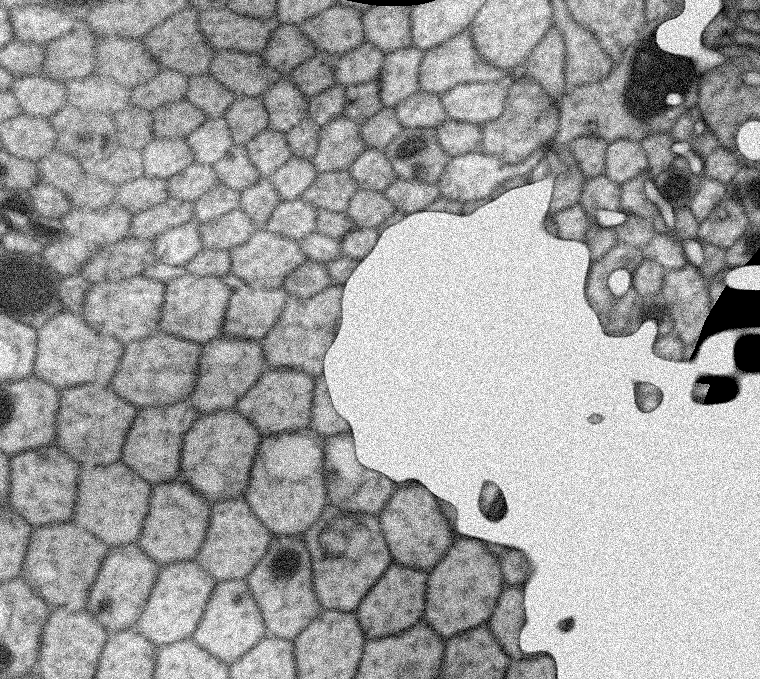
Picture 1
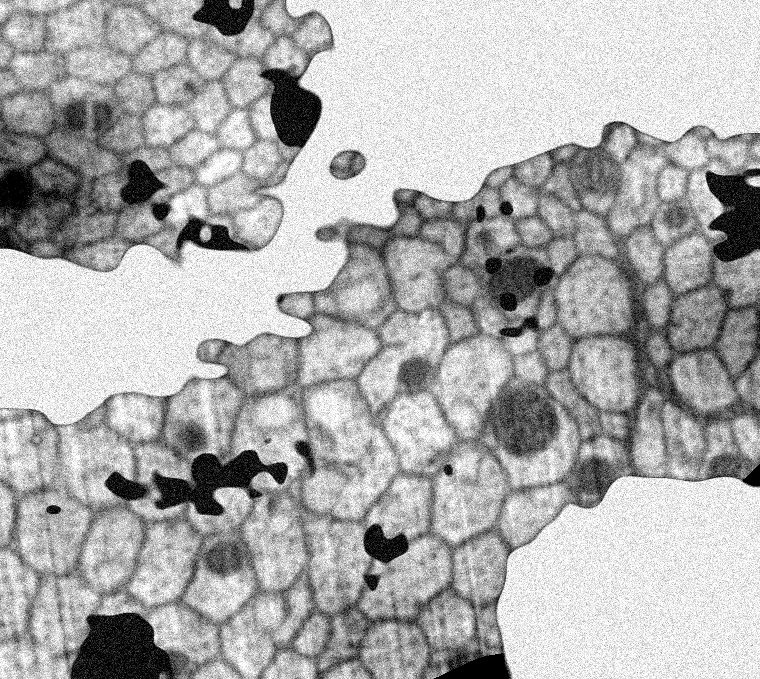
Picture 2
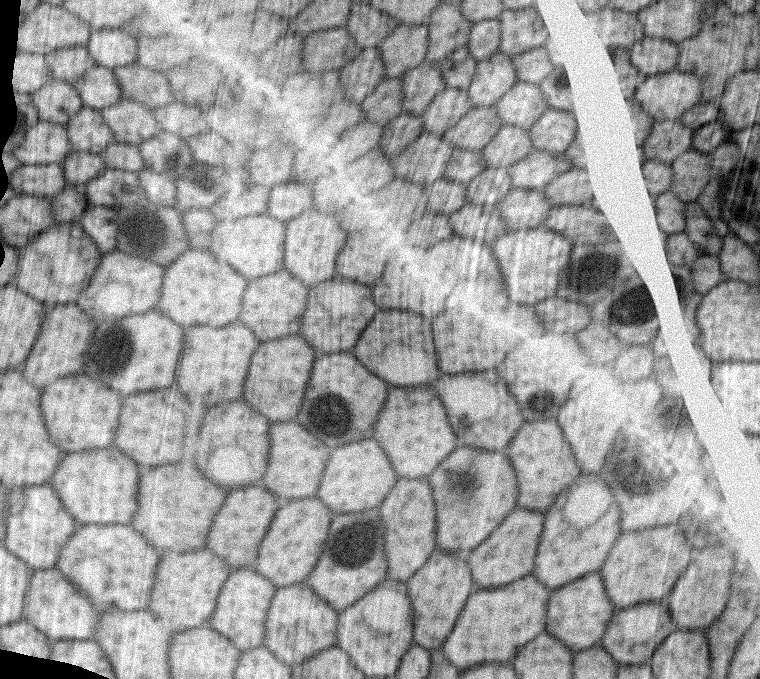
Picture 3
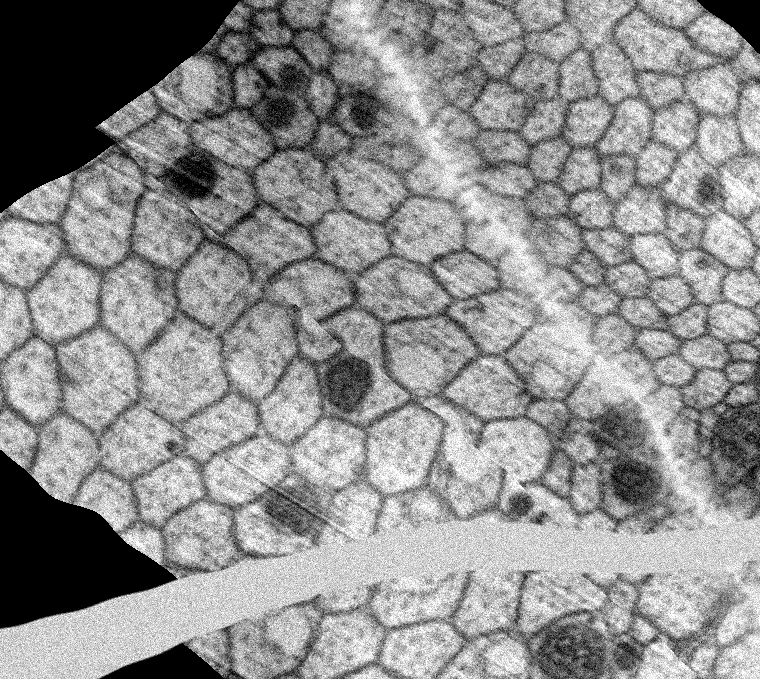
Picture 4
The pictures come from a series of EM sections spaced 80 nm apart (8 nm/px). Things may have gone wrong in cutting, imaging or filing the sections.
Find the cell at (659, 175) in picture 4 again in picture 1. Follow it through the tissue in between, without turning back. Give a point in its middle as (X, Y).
(326, 108)

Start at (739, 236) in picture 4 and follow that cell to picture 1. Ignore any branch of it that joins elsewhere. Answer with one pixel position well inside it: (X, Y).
(425, 111)

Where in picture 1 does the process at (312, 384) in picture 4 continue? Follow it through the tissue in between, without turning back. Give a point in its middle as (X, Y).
(179, 520)

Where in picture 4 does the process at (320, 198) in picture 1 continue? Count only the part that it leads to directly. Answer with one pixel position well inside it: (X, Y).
(613, 248)

